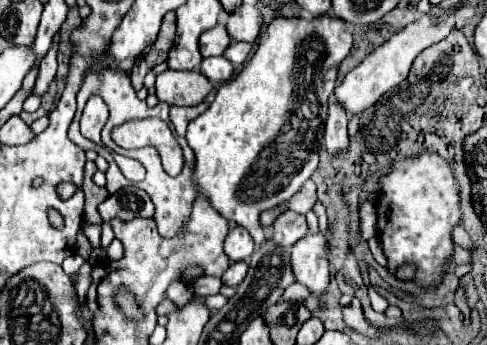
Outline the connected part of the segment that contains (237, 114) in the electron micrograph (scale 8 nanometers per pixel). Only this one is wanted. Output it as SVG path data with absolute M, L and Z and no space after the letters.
M323 14L319 18L313 18L313 20L305 20L305 18L275 18L267 30L265 30L265 36L261 38L253 58L243 66L243 70L229 82L225 82L219 90L217 90L217 96L213 100L213 104L209 106L207 112L203 112L199 118L195 118L189 128L187 128L187 142L189 146L193 148L195 152L195 184L197 184L197 192L203 192L213 208L225 216L227 220L235 220L239 226L243 226L251 238L255 240L255 248L259 248L259 244L263 244L265 240L265 234L263 234L263 228L259 226L259 214L263 210L269 210L281 202L287 202L293 194L299 192L299 188L303 186L303 182L317 170L317 154L319 154L319 146L323 142L323 128L325 128L325 118L327 118L327 102L329 102L329 96L333 94L333 88L335 88L335 78L337 78L337 68L339 64L343 62L343 58L351 52L351 46L353 46L353 34L349 32L347 24L343 24L343 20L339 20L337 16L329 16L329 14Z

